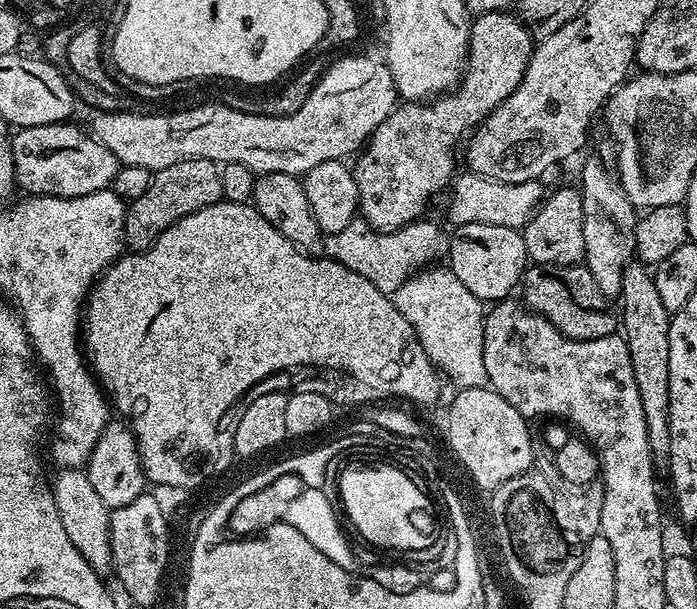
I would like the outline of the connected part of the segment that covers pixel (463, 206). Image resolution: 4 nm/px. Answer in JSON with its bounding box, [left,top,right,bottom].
[447,171,546,229]

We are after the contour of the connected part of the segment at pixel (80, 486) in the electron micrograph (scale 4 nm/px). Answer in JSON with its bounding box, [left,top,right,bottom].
[51,468,113,574]

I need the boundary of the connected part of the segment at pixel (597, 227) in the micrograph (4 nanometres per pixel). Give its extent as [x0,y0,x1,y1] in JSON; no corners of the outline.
[578,156,638,297]

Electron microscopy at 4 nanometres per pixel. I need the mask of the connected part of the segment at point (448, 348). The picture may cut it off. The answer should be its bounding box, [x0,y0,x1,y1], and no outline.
[390,268,489,389]

